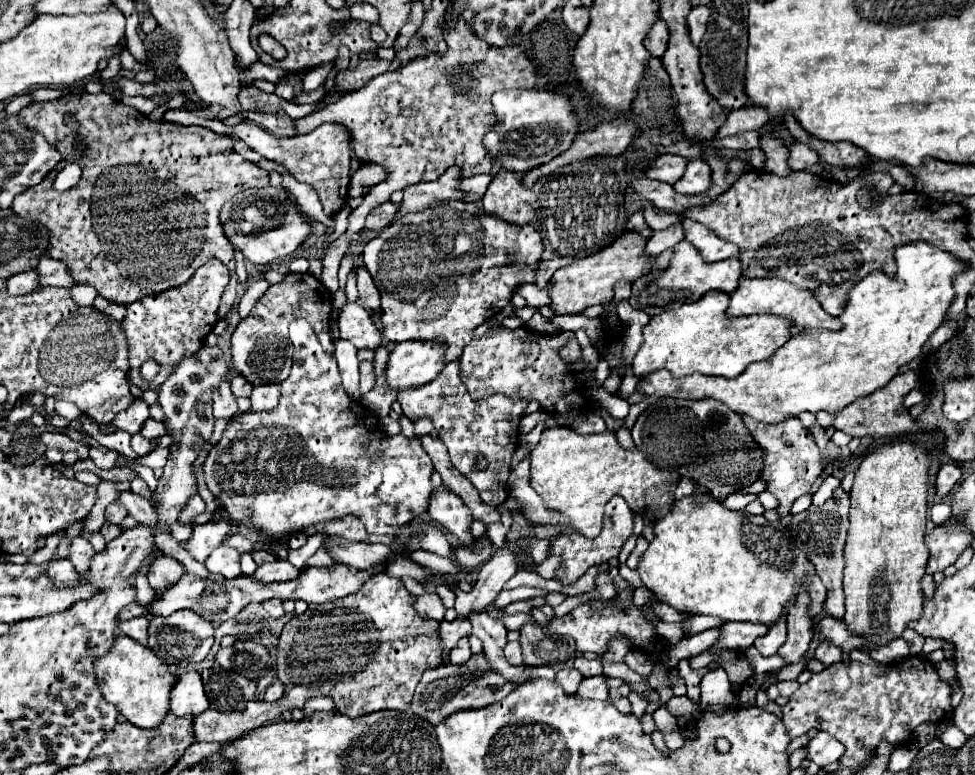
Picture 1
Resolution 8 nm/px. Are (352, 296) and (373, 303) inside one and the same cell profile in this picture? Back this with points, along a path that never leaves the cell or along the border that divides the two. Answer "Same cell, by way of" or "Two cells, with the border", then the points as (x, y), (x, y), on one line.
Two cells, with the border (354, 269), (354, 273), (356, 273), (356, 285), (358, 286), (358, 293), (360, 294), (360, 298), (358, 301)

